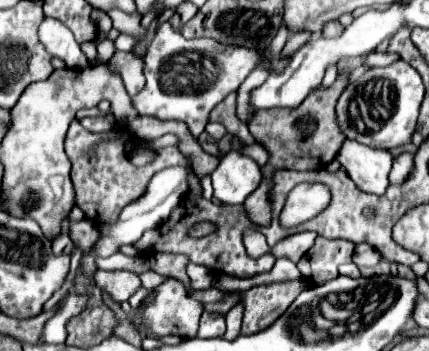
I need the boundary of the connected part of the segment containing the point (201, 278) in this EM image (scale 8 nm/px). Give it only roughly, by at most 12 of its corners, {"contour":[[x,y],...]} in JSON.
{"contour":[[190,262],[186,274],[194,290],[212,286],[212,272]]}

